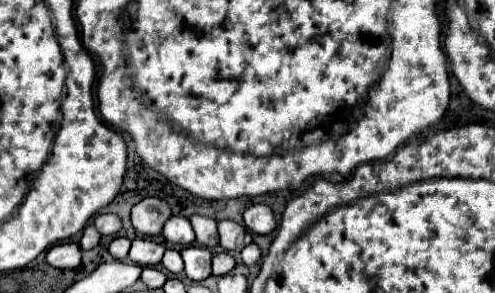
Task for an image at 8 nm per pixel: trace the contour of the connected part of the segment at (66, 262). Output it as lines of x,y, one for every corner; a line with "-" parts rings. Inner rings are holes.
75,242
55,244
45,258
55,268
77,268
81,262
81,248

